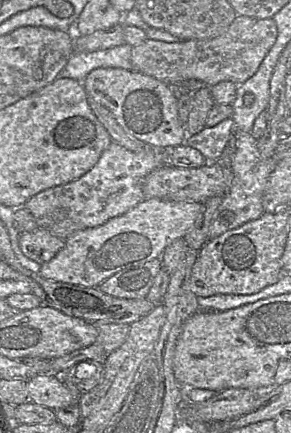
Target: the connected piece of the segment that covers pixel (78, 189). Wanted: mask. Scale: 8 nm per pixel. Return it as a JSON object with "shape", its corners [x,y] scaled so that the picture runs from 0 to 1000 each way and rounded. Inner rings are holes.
{"shape":[[[385,326],[299,400],[254,418],[127,446],[76,478],[120,501],[134,527],[227,552],[261,533],[351,520],[495,462],[491,416],[560,381],[543,344],[457,351]]]}

